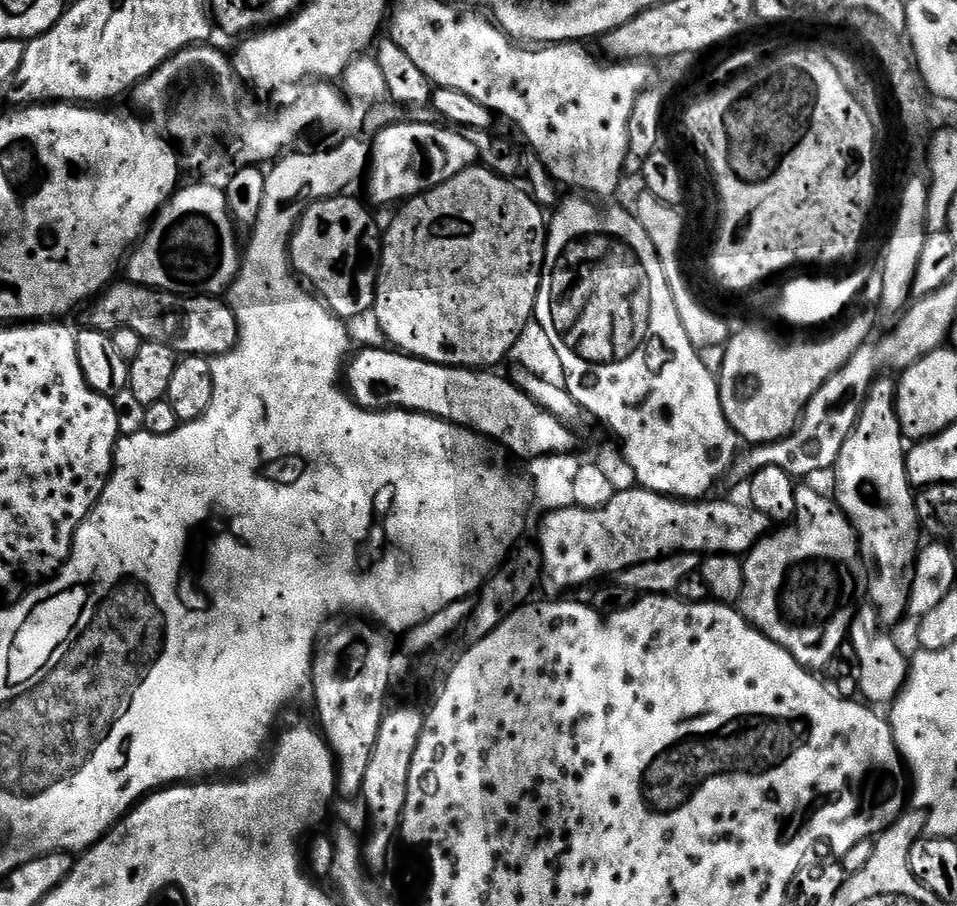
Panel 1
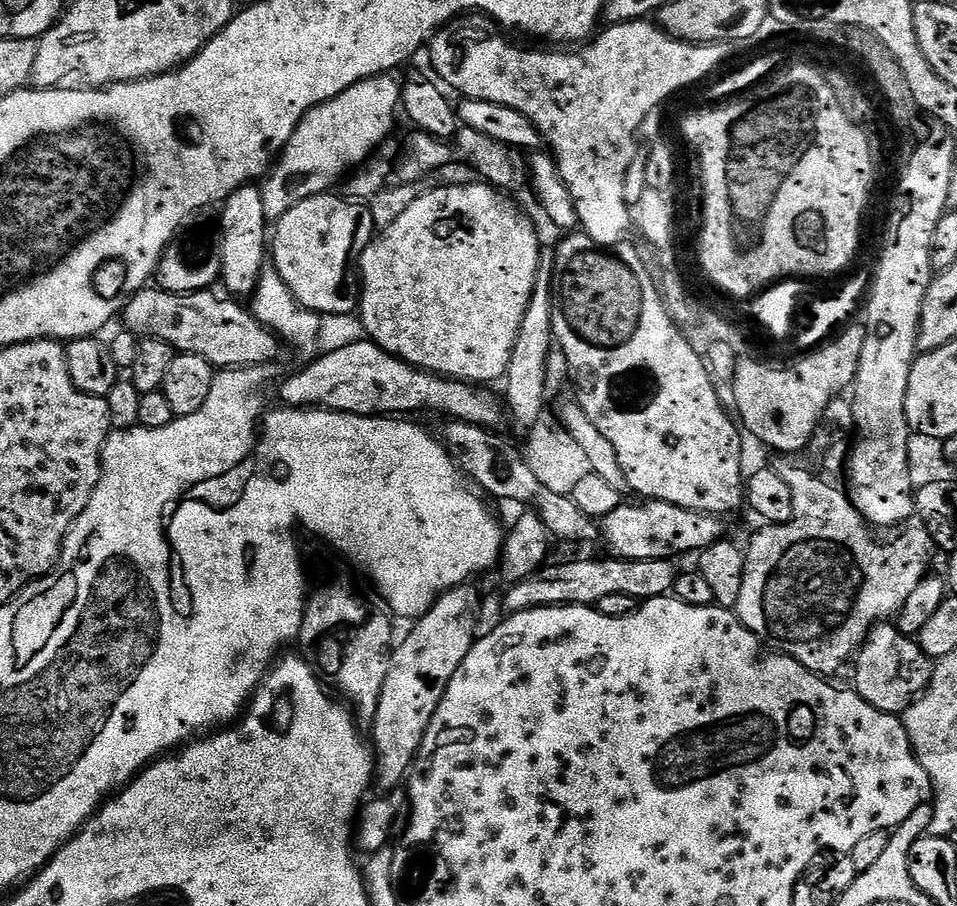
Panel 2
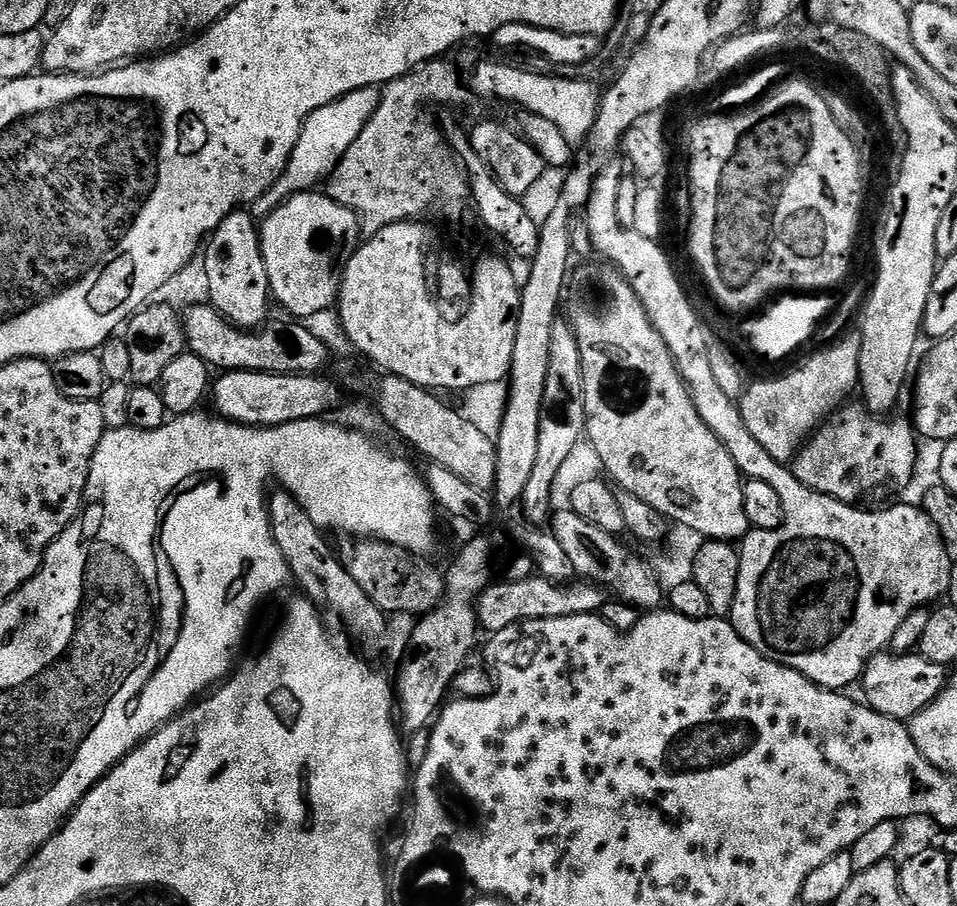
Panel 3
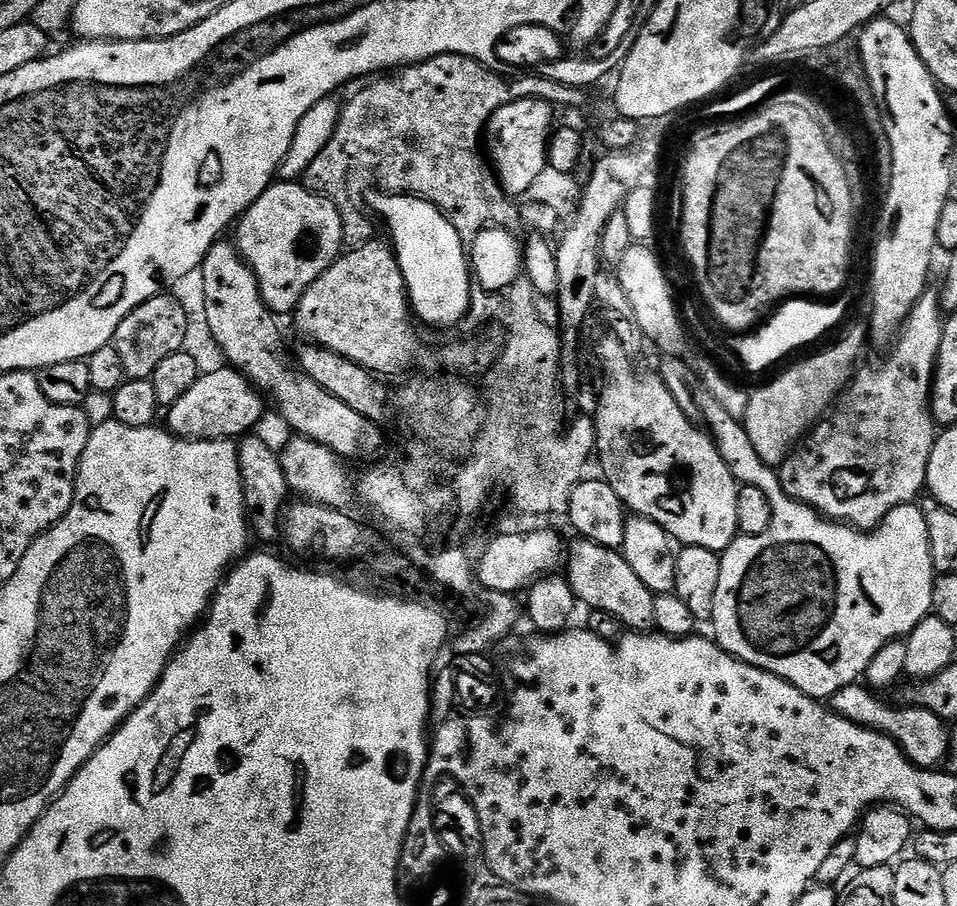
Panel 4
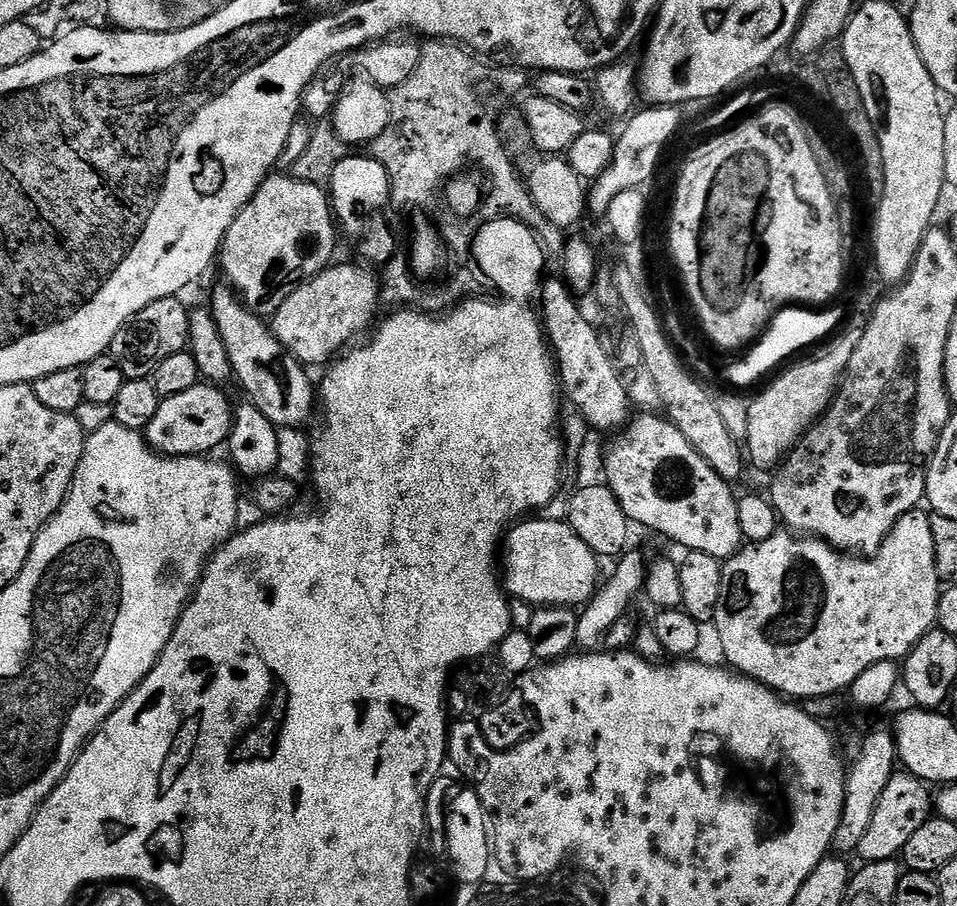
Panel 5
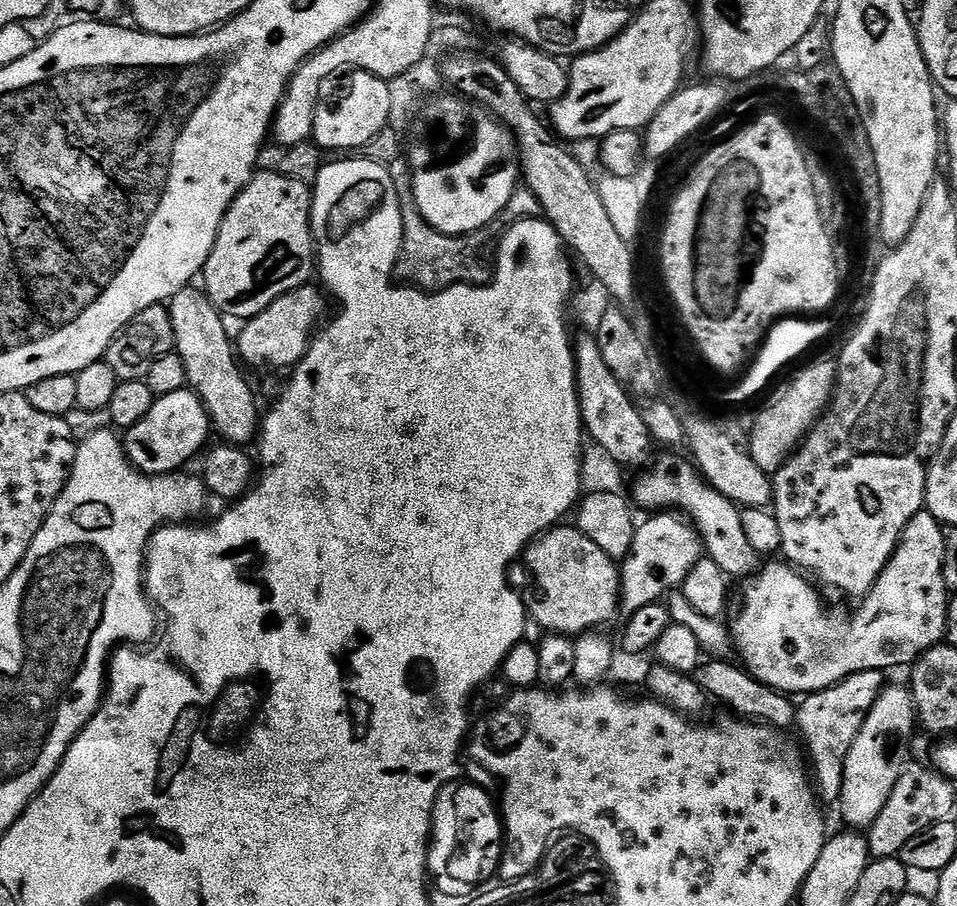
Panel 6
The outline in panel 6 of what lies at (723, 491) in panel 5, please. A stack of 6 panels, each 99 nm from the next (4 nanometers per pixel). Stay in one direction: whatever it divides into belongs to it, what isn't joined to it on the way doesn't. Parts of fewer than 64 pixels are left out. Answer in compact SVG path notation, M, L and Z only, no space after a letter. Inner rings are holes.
M664 456L660 461L658 460L637 475L641 476L637 478L633 488L631 485L631 499L637 505L640 503L644 508L652 508L648 510L675 510L691 520L700 533L702 548L707 559L718 562L718 566L722 566L722 570L729 578L736 578L736 576L747 578L757 571L761 567L762 557L746 539L746 533L742 530L740 508L731 504L725 496L718 494L718 490L714 490L704 481L699 468L691 459Z

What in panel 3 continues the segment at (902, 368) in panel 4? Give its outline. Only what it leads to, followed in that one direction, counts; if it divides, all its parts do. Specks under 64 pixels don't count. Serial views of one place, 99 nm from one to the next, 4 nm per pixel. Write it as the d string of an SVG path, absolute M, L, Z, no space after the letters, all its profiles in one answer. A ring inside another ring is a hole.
M863 406L841 407L832 413L791 461L792 473L810 490L826 494L847 504L856 504L867 492L883 486L887 480L904 484L916 468L918 433L907 419L877 418Z

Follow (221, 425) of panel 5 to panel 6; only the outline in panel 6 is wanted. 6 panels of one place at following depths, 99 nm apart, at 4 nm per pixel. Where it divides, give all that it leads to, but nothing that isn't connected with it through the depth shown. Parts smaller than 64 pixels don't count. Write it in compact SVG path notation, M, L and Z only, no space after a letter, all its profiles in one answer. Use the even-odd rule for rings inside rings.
M188 388L174 394L157 396L150 414L138 422L138 426L123 433L124 455L135 468L147 476L170 476L181 471L183 464L199 457L209 443L208 435L213 435L212 419L208 417L206 406Z

